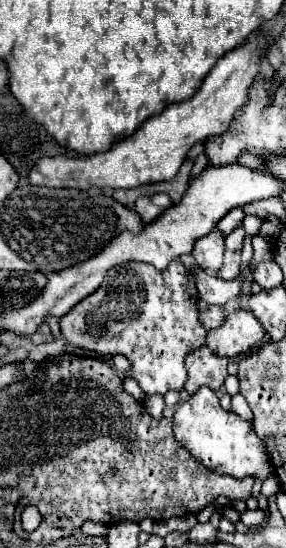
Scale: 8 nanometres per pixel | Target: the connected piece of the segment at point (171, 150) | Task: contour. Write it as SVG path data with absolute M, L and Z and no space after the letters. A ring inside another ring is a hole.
M256 38L244 46L224 54L210 74L202 80L202 86L188 100L166 106L162 114L148 118L132 136L114 142L110 150L88 156L54 156L42 158L30 170L30 184L46 188L138 188L170 180L182 166L186 152L200 140L224 134L236 110L248 100L248 88L254 82L260 66L260 52L266 46L266 38Z

